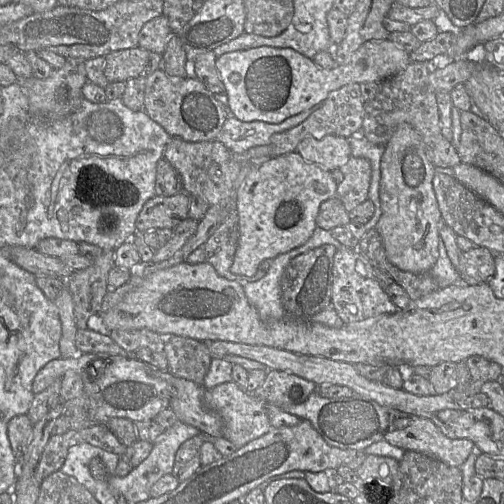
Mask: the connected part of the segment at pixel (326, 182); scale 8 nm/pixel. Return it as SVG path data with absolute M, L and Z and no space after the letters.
M296 151L269 157L255 166L236 192L239 242L230 271L236 275L253 276L264 260L273 259L279 254L304 244L317 227L315 220L321 203L335 198L337 185L338 183L330 171L305 161Z

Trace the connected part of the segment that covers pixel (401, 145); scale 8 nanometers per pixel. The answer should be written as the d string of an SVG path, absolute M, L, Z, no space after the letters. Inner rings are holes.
M408 123L399 124L381 157L379 198L381 217L376 225L387 260L402 271L429 272L439 257L439 229L444 222L432 180L437 173L427 159L421 135Z

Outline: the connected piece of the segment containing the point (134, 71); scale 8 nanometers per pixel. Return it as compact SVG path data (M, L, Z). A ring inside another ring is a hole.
M141 47L110 52L105 56L105 77L109 82L126 82L142 75L148 55L149 51Z

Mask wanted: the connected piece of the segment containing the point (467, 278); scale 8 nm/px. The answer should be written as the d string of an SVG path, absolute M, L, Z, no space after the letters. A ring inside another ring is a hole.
M484 247L463 252L458 266L461 282L470 286L487 283L495 273L494 259L495 254Z

